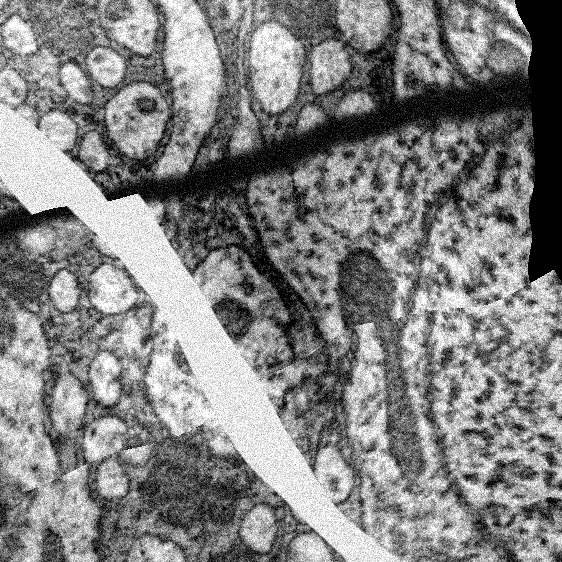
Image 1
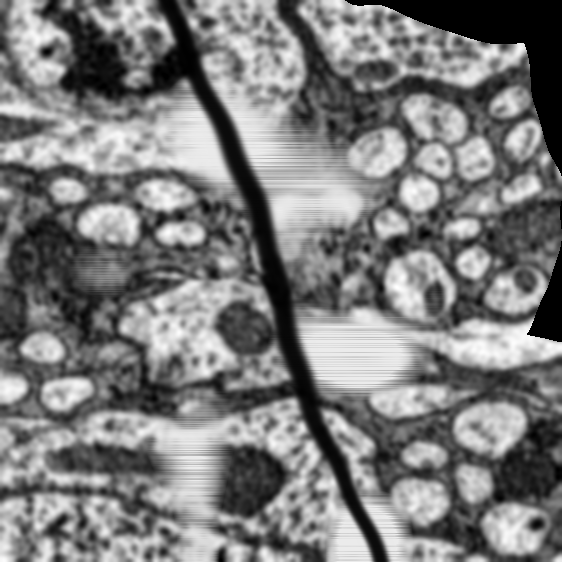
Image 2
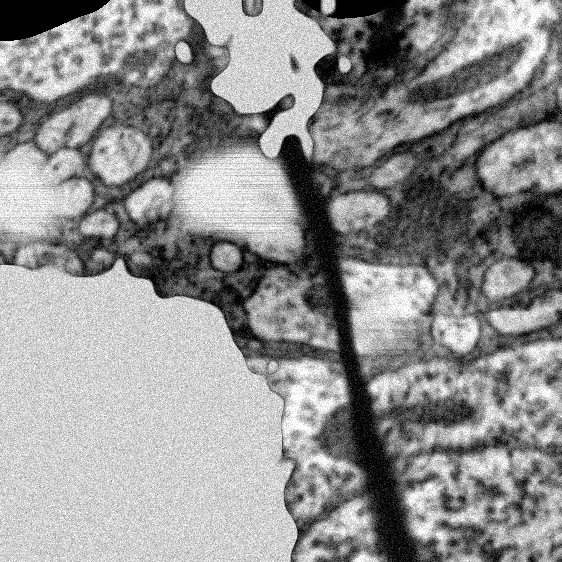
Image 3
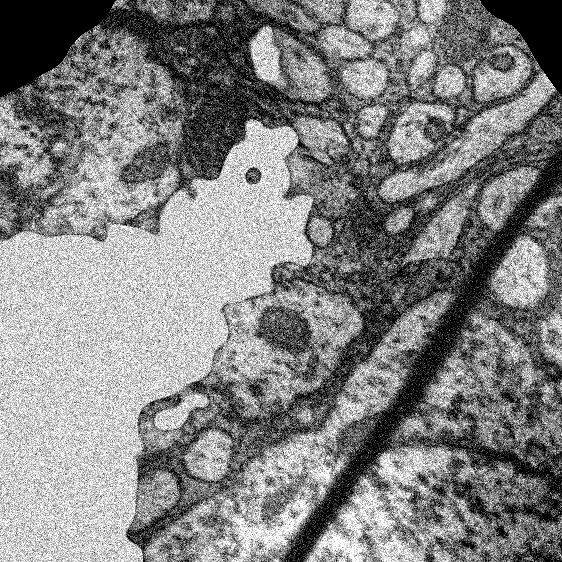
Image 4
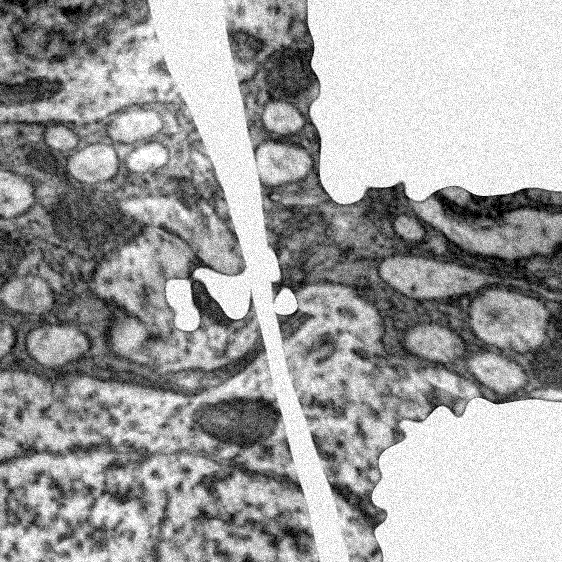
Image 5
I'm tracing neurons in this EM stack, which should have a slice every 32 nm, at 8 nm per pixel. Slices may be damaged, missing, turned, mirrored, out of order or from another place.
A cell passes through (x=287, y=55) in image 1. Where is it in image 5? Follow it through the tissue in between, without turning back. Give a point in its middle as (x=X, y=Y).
(x=512, y=322)

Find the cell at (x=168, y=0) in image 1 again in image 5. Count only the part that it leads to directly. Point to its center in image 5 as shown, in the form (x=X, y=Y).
(x=527, y=231)

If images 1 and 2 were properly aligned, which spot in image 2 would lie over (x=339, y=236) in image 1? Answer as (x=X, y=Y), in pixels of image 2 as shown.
(x=299, y=459)

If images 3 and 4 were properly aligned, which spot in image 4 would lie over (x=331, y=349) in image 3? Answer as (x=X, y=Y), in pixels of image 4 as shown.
(x=334, y=367)

